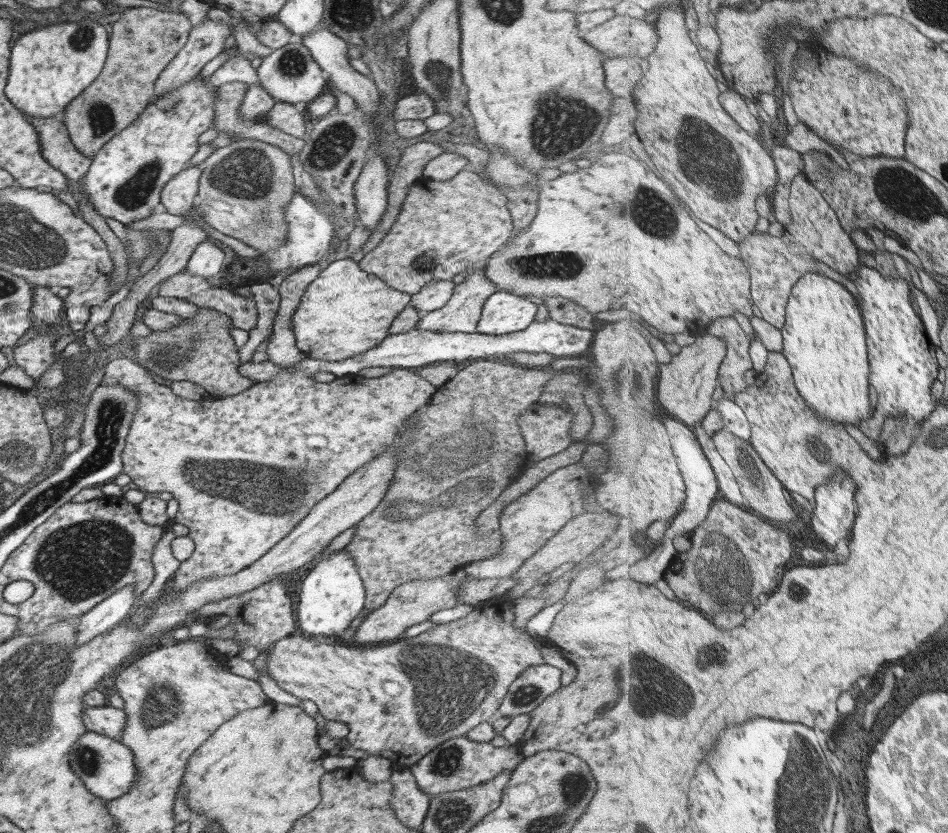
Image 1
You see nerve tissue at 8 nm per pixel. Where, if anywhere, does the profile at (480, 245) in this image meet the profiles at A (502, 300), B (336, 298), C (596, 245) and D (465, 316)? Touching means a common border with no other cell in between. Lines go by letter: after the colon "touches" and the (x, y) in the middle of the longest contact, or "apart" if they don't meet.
A: apart
B: touches (381, 280)
C: touches (494, 251)
D: touches (471, 266)

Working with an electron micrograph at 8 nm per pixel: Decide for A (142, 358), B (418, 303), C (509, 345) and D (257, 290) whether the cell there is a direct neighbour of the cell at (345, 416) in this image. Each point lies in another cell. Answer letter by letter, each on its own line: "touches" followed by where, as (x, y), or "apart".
A: touches (138, 364)
B: apart
C: touches (299, 371)
D: touches (275, 311)

